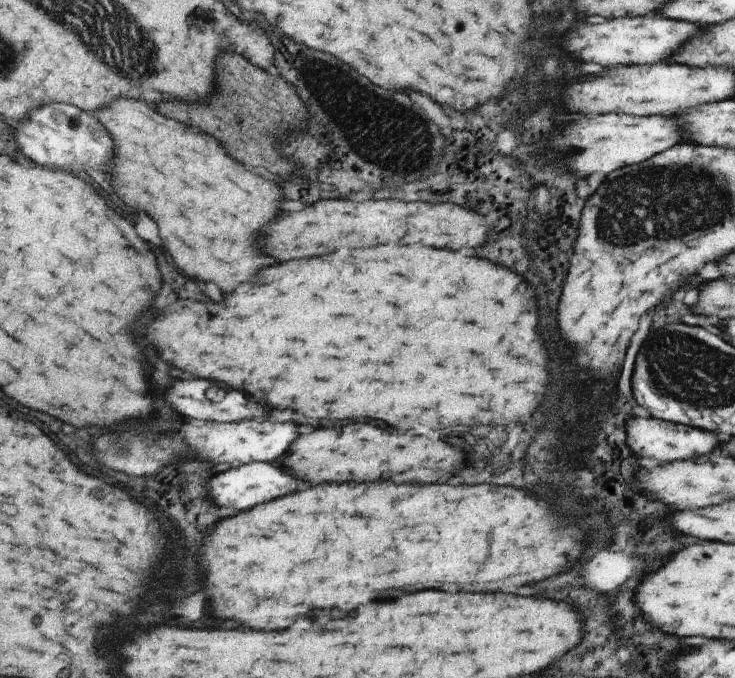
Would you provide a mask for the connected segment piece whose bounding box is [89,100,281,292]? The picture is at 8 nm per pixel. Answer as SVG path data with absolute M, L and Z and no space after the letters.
M115 100L111 106L89 113L105 132L109 128L111 138L115 138L115 158L111 160L115 194L131 208L141 208L155 220L159 238L163 234L163 248L179 270L201 282L213 282L221 292L231 292L237 284L255 282L257 272L273 264L273 258L263 256L257 244L261 228L269 224L279 208L281 190L273 186L273 182L245 170L240 162L227 156L211 136L187 124L167 120L143 102Z

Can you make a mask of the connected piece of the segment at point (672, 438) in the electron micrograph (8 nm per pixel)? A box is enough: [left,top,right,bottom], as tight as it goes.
[627,418,719,462]

